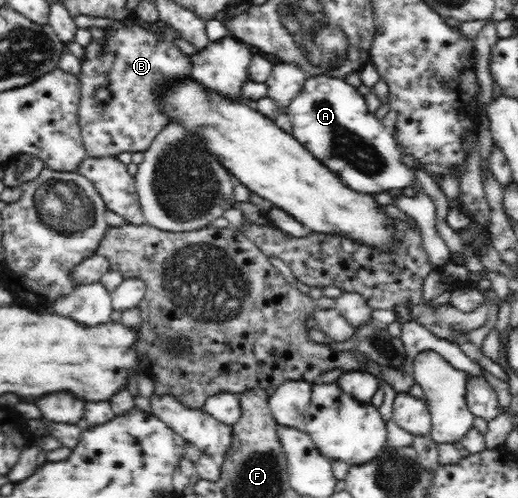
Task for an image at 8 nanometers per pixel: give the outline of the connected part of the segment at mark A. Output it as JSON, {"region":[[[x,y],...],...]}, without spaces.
{"region":[[[325,74],[313,76],[297,94],[288,118],[295,139],[352,190],[375,195],[400,193],[405,188],[422,191],[415,170],[401,162],[398,140],[381,120],[371,114],[365,97],[345,80]]]}

